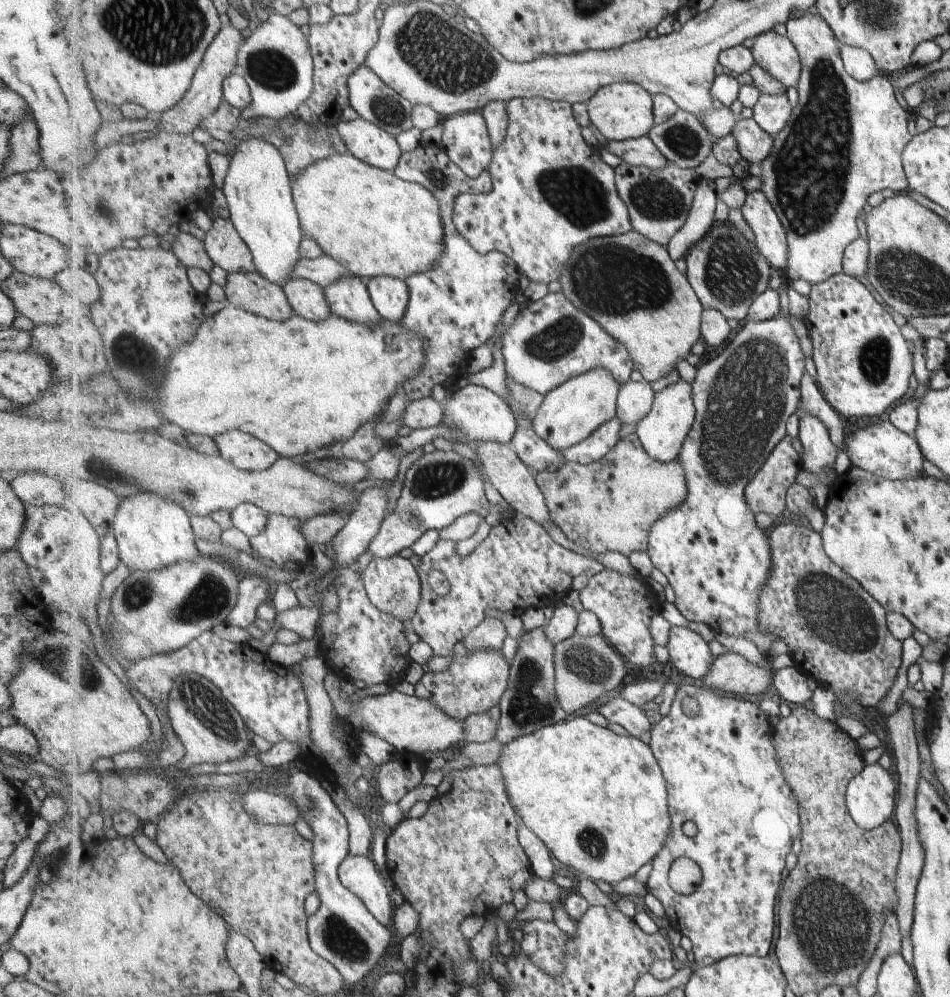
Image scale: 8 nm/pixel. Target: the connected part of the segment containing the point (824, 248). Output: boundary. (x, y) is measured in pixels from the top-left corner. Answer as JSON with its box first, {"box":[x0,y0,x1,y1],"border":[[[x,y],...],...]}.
{"box":[759,12,913,286],"border":[[[809,12],[797,14],[789,19],[785,25],[787,26],[788,38],[792,39],[793,44],[799,51],[802,62],[802,73],[800,74],[800,80],[797,86],[799,101],[797,106],[792,110],[792,117],[789,119],[787,126],[774,137],[773,152],[761,163],[762,172],[759,177],[762,182],[761,189],[769,197],[788,233],[788,267],[782,275],[787,282],[799,280],[800,278],[812,286],[821,284],[829,280],[832,276],[843,272],[843,252],[845,252],[845,248],[851,242],[855,242],[861,236],[859,222],[857,220],[859,218],[865,218],[863,208],[867,206],[871,194],[883,192],[887,188],[892,190],[892,192],[903,192],[903,190],[910,189],[908,174],[904,169],[904,150],[913,140],[913,136],[909,132],[909,110],[899,104],[897,92],[895,92],[893,84],[889,82],[890,75],[877,75],[868,81],[858,81],[856,78],[853,78],[845,68],[844,58],[842,57],[840,47],[837,46],[838,38],[836,34],[819,12],[816,14],[810,14]]]}

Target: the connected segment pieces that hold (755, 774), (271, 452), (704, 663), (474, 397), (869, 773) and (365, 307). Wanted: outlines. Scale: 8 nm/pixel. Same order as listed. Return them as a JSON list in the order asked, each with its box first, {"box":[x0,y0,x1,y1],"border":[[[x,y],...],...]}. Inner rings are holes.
[{"box":[645,684,802,967],"border":[[[695,684],[681,685],[672,701],[670,711],[665,715],[659,724],[652,727],[652,739],[649,746],[652,747],[653,754],[656,755],[657,762],[660,763],[661,770],[664,771],[665,780],[668,782],[668,801],[670,815],[672,818],[672,832],[667,845],[657,853],[652,860],[652,870],[645,884],[647,892],[655,896],[665,908],[670,926],[677,930],[681,935],[687,936],[692,942],[692,954],[695,956],[697,967],[704,967],[719,962],[724,958],[733,955],[753,955],[758,957],[768,957],[771,948],[773,948],[773,938],[775,938],[775,906],[778,906],[777,894],[782,890],[783,870],[785,870],[785,858],[793,848],[793,840],[797,836],[802,836],[802,822],[800,817],[800,806],[796,795],[785,780],[783,771],[777,760],[776,746],[774,745],[775,726],[769,724],[769,716],[759,708],[758,702],[749,702],[735,698],[735,696],[725,696],[717,690],[710,690],[705,686],[695,686]],[[687,696],[693,697],[699,702],[699,712],[696,716],[687,716],[683,710],[683,702]],[[686,820],[691,820],[697,826],[697,834],[691,838],[683,834],[681,826]],[[681,857],[691,858],[703,870],[705,880],[697,887],[696,891],[690,895],[679,894],[672,886],[669,880],[670,870],[673,863]]]},{"box":[214,430,280,471],"border":[[[228,430],[214,436],[220,455],[240,469],[264,471],[278,461],[280,454],[268,443],[242,430]]]},{"box":[666,625,717,679],"border":[[[676,625],[671,627],[666,648],[675,668],[693,678],[702,679],[717,658],[697,632]]]},{"box":[443,384,518,445],"border":[[[469,384],[450,393],[443,402],[443,424],[462,433],[468,440],[493,441],[510,445],[518,429],[516,415],[510,404],[501,396],[483,386]]]},{"box":[846,764,897,831],"border":[[[881,764],[866,765],[849,783],[846,803],[855,822],[872,831],[896,812],[897,777]]]},{"box":[324,276,383,328],"border":[[[349,276],[324,287],[332,312],[353,322],[365,323],[370,328],[378,325],[383,317],[373,302],[367,283],[368,281],[362,277]]]}]

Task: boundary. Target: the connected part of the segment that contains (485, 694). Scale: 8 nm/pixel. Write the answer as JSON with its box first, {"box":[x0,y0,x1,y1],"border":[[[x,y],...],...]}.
{"box":[413,649,512,721],"border":[[[481,649],[469,651],[452,658],[451,664],[438,672],[426,672],[419,684],[414,684],[413,694],[430,700],[451,718],[464,721],[476,714],[488,713],[491,708],[499,706],[509,686],[512,663],[503,656],[501,649]]]}

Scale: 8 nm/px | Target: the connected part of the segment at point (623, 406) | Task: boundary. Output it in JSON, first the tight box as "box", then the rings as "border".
{"box":[617,381,654,426],"border":[[[629,381],[624,383],[618,398],[617,418],[623,424],[637,426],[651,412],[654,398],[654,388],[649,381]]]}

